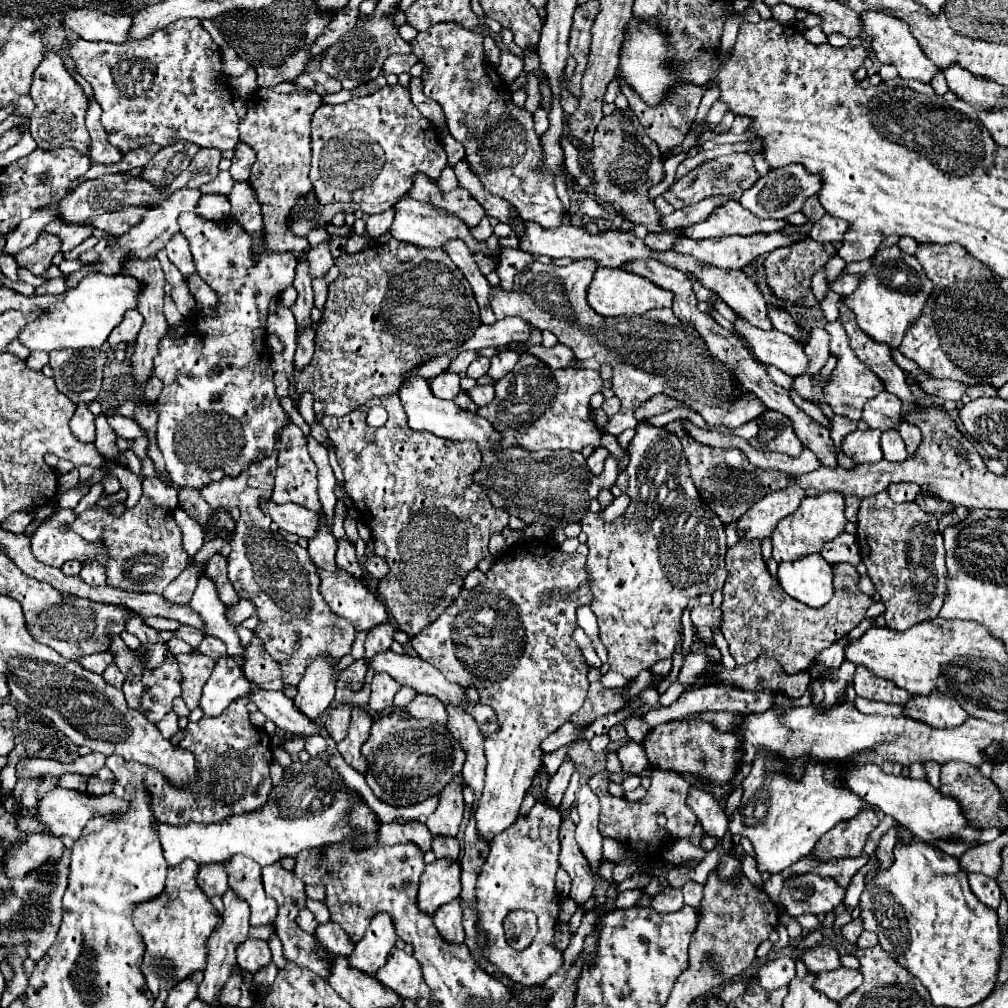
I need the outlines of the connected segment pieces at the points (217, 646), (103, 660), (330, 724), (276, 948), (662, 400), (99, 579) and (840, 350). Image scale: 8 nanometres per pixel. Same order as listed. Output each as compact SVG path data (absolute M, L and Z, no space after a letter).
M205 636L203 642L197 646L197 652L205 654L205 656L209 656L213 660L219 660L225 654L225 644L215 636Z
M103 652L103 654L95 654L95 656L83 656L79 660L79 664L83 664L87 670L95 672L95 674L103 674L103 670L113 662L111 652Z
M341 704L337 708L329 710L329 716L323 718L323 726L329 732L329 736L339 744L345 736L347 736L347 728L349 728L349 720L351 720L351 708Z
M277 935L273 936L268 941L268 945L271 950L272 961L275 963L279 970L282 969L286 965L287 961L284 958L283 948L279 937Z
M657 394L655 398L649 398L645 402L645 406L639 406L639 410L635 410L635 418L637 420L645 420L645 418L651 418L655 414L663 414L663 412L669 412L671 408L675 408L679 402L675 402L673 398L667 398L665 394Z
M83 562L79 576L81 576L81 580L85 580L91 586L107 586L105 568L99 562Z
M829 322L825 324L825 330L831 334L831 354L837 358L837 366L833 370L831 382L823 388L825 394L825 402L833 408L835 414L847 416L851 420L859 420L863 414L863 406L867 400L875 398L879 392L883 392L883 384L879 382L879 376L873 374L873 370L867 370L867 366L863 366L863 362L859 362L859 358L855 356L855 352L849 346L849 338L841 326L841 322Z

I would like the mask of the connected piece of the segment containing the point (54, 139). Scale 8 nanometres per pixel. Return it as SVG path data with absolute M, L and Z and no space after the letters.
M47 50L45 60L33 74L31 98L35 102L35 110L29 118L29 132L35 138L37 146L44 150L52 150L71 146L87 156L87 128L85 128L85 110L87 98L75 78L63 68L63 62L57 54Z

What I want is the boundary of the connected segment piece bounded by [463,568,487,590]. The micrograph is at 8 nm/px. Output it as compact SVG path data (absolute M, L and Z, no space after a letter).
M475 568L475 570L471 570L471 574L467 574L467 578L463 580L463 586L465 586L467 590L473 590L473 588L477 588L479 584L483 584L485 578L487 578L487 576L485 576L481 570Z

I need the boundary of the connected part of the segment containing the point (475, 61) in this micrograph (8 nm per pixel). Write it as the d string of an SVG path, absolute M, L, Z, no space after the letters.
M441 22L425 32L419 32L417 38L411 40L409 44L413 48L413 54L419 58L419 62L425 64L425 70L421 74L423 94L435 100L443 108L447 128L451 136L465 146L465 162L469 164L471 172L479 176L481 184L491 194L509 200L523 220L537 222L543 228L561 226L563 208L555 194L554 178L538 171L543 161L543 148L539 146L539 138L535 136L533 114L513 104L513 100L509 98L511 96L509 86L499 78L495 68L489 68L491 64L485 60L483 54L483 36L479 32L459 26L457 22Z

